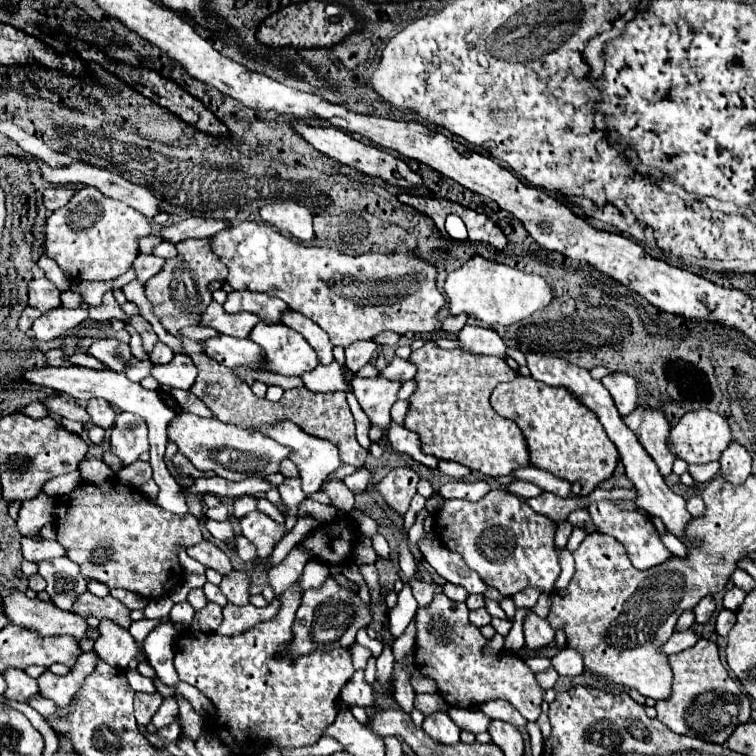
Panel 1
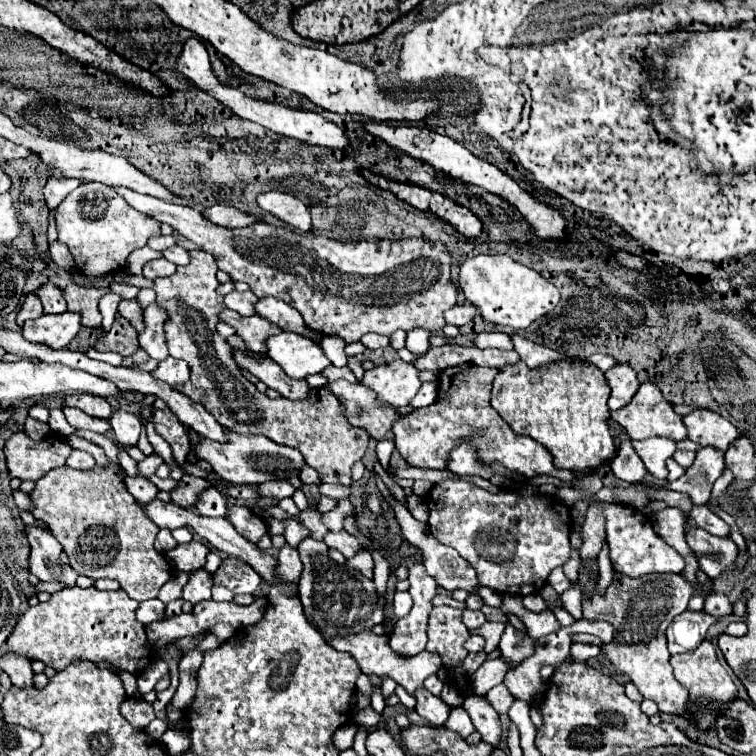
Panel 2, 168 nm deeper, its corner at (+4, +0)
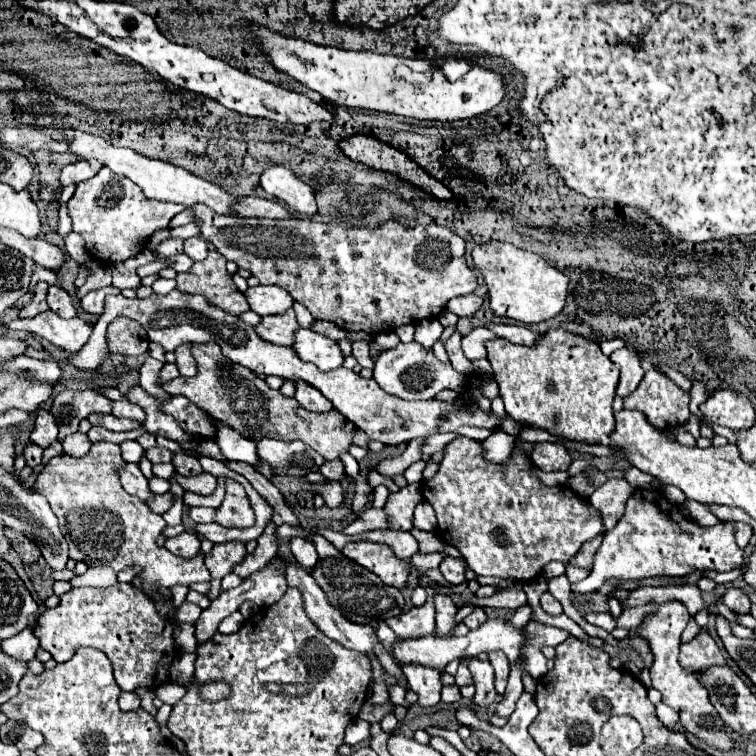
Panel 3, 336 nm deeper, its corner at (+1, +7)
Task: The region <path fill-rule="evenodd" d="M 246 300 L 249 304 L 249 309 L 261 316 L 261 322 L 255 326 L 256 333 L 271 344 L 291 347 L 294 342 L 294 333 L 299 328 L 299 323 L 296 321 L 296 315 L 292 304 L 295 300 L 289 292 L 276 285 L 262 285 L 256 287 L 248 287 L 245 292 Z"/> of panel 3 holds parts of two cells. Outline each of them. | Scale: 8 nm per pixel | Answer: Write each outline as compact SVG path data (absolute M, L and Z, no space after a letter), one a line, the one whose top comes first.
M262 285L248 287L245 292L249 309L263 317L278 315L289 311L295 300L289 292L276 285Z
M294 309L278 315L261 317L261 322L255 326L256 333L271 344L291 347L294 342L294 333L299 328Z

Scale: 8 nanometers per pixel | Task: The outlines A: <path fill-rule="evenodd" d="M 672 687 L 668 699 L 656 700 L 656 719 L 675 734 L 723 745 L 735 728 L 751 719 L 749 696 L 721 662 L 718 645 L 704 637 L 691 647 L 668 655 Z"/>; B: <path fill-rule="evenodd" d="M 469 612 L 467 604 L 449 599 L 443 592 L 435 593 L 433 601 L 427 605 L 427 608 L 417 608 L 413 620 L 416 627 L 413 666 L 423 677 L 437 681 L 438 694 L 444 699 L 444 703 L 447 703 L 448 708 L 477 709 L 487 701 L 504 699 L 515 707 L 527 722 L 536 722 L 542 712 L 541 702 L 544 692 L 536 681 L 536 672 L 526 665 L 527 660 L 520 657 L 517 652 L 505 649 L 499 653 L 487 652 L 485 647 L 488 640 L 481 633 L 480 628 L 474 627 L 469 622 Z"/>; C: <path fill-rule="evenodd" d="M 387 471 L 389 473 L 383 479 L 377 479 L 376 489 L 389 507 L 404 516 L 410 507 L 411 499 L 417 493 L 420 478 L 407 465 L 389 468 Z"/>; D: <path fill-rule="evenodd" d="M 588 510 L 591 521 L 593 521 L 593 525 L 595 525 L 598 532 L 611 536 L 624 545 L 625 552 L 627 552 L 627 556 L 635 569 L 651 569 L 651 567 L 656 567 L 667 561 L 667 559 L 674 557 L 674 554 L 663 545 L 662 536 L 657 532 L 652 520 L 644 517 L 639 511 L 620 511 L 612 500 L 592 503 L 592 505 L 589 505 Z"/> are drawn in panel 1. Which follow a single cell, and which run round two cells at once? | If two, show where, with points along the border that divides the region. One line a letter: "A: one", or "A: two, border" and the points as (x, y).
A: one
B: one
C: one
D: one

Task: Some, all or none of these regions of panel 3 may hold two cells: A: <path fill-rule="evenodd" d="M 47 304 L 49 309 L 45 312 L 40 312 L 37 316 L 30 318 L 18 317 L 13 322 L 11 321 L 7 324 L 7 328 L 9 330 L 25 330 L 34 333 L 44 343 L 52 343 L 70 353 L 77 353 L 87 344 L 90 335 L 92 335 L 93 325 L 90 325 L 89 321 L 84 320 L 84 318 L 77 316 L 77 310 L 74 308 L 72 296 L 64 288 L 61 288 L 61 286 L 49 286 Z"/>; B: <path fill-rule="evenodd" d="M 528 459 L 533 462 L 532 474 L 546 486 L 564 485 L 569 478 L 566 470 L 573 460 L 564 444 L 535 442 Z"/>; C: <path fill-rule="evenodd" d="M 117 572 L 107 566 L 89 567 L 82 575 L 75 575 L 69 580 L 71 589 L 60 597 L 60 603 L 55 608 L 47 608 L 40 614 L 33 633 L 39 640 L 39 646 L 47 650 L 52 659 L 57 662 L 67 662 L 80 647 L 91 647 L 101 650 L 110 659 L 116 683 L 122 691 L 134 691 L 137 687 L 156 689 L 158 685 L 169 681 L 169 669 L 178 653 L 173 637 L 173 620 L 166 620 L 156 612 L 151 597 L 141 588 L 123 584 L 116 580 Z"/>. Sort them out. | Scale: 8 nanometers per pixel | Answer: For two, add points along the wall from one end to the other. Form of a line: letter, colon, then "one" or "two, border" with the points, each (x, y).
A: two, border (48, 309), (61, 317), (69, 318), (76, 315)
B: two, border (532, 465), (536, 465), (543, 471), (565, 471)
C: two, border (117, 581), (107, 586), (71, 588)

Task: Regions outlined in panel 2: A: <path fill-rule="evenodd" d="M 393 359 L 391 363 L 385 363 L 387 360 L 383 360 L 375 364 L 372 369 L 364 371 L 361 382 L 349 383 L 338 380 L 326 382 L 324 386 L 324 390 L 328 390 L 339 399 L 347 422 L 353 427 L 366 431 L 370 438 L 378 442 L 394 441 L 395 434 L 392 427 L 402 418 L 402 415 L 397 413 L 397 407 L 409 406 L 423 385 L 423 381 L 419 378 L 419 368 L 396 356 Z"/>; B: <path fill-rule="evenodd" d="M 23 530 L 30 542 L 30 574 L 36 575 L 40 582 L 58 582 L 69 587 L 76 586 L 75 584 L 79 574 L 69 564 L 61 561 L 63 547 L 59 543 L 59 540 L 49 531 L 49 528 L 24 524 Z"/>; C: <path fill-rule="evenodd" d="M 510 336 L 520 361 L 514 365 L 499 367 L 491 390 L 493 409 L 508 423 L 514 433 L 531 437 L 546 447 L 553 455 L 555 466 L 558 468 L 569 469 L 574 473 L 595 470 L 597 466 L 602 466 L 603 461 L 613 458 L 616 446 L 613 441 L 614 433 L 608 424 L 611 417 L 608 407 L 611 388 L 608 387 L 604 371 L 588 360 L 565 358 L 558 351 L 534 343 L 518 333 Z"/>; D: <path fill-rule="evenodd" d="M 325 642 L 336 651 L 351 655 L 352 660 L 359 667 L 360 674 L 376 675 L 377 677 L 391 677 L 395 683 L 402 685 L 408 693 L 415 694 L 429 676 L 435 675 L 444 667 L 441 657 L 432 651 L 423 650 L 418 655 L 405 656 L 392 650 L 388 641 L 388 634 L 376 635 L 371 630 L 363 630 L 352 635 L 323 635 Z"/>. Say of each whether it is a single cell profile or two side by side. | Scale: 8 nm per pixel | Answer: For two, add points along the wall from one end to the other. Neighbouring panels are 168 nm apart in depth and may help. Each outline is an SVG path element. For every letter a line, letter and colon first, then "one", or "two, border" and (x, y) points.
A: two, border (360, 382), (370, 388), (380, 401), (388, 402), (396, 408)
B: one
C: two, border (566, 359), (547, 362), (535, 367), (529, 366), (523, 360), (520, 361)
D: one

